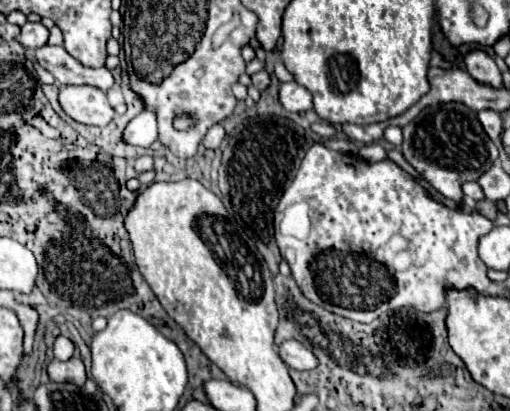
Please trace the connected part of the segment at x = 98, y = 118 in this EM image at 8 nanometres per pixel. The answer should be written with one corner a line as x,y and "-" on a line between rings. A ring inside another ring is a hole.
62,86
60,104
70,118
82,124
106,126
116,114
106,94
94,86

